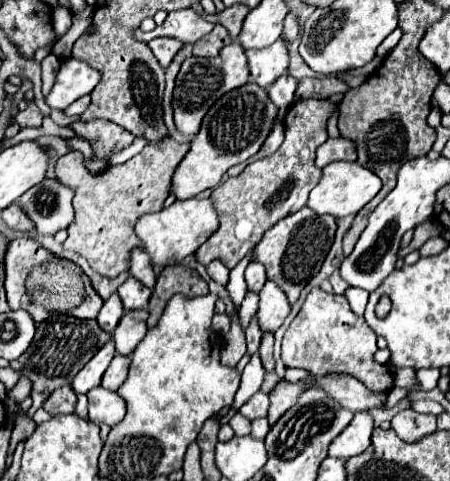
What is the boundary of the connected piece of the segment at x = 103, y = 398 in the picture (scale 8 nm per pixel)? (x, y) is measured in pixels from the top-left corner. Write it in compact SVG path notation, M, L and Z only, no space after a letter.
M102 386L92 388L88 392L88 410L90 410L90 420L94 422L104 422L108 426L116 426L124 414L126 414L126 402L118 392L110 392Z

